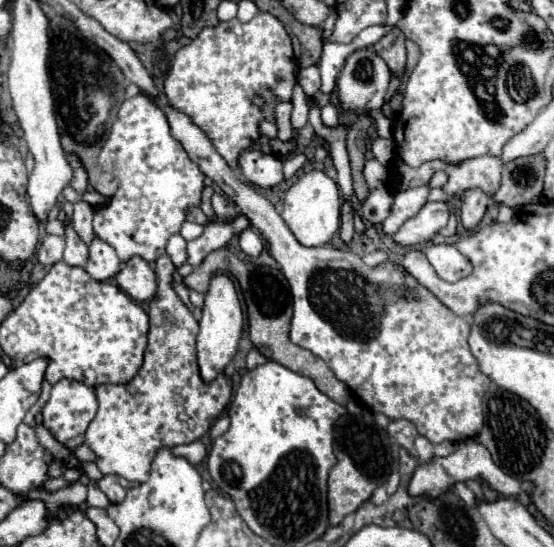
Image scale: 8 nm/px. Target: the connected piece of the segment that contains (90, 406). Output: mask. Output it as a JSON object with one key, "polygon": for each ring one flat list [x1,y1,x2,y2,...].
{"polygon":[[60,380,58,384,52,386,52,394,50,400,46,402,46,406,42,408,42,416,44,416,44,426,50,430,50,434,68,450,74,450,76,446,80,446,84,442,84,434,88,424,92,422,92,418,96,416,98,410,98,402,96,402,96,394,94,388,76,382,76,380]]}

